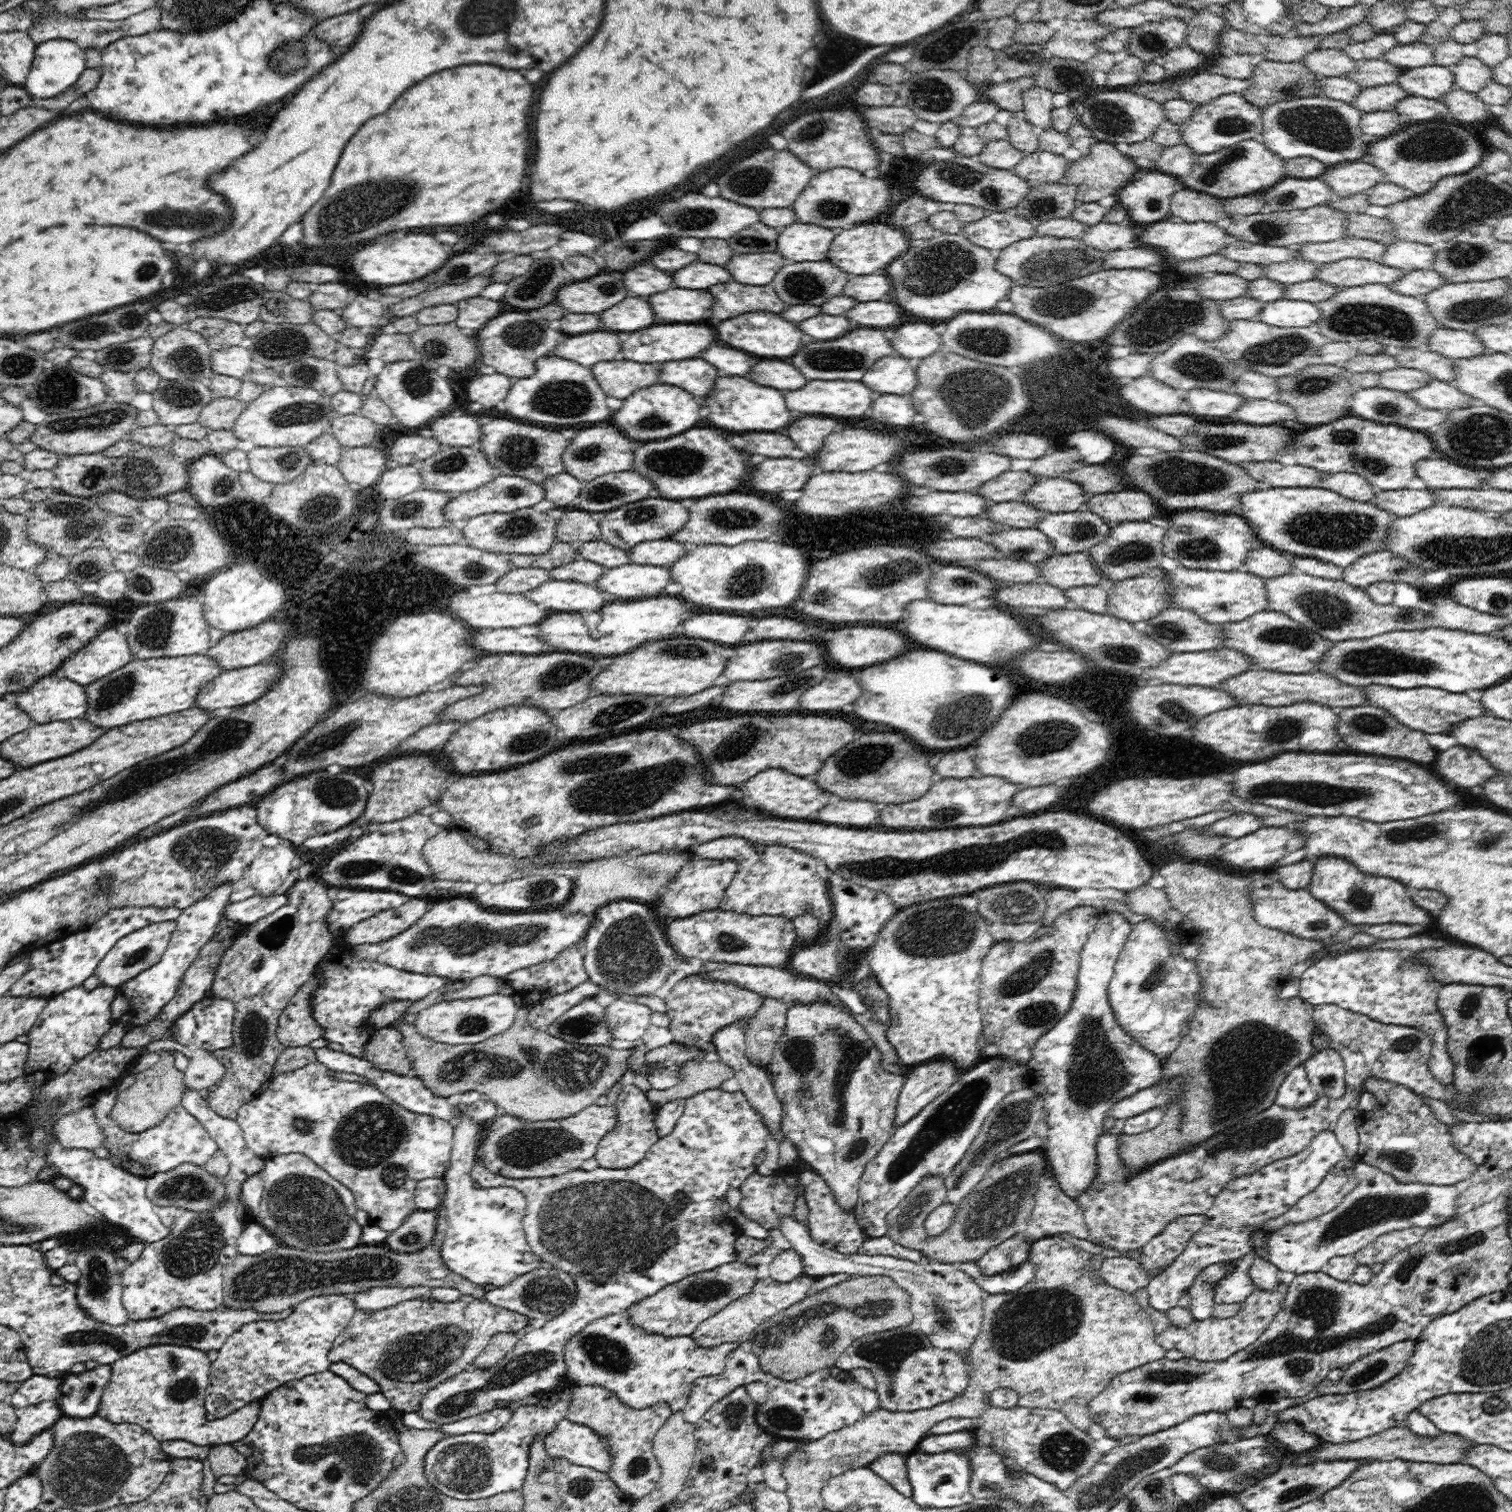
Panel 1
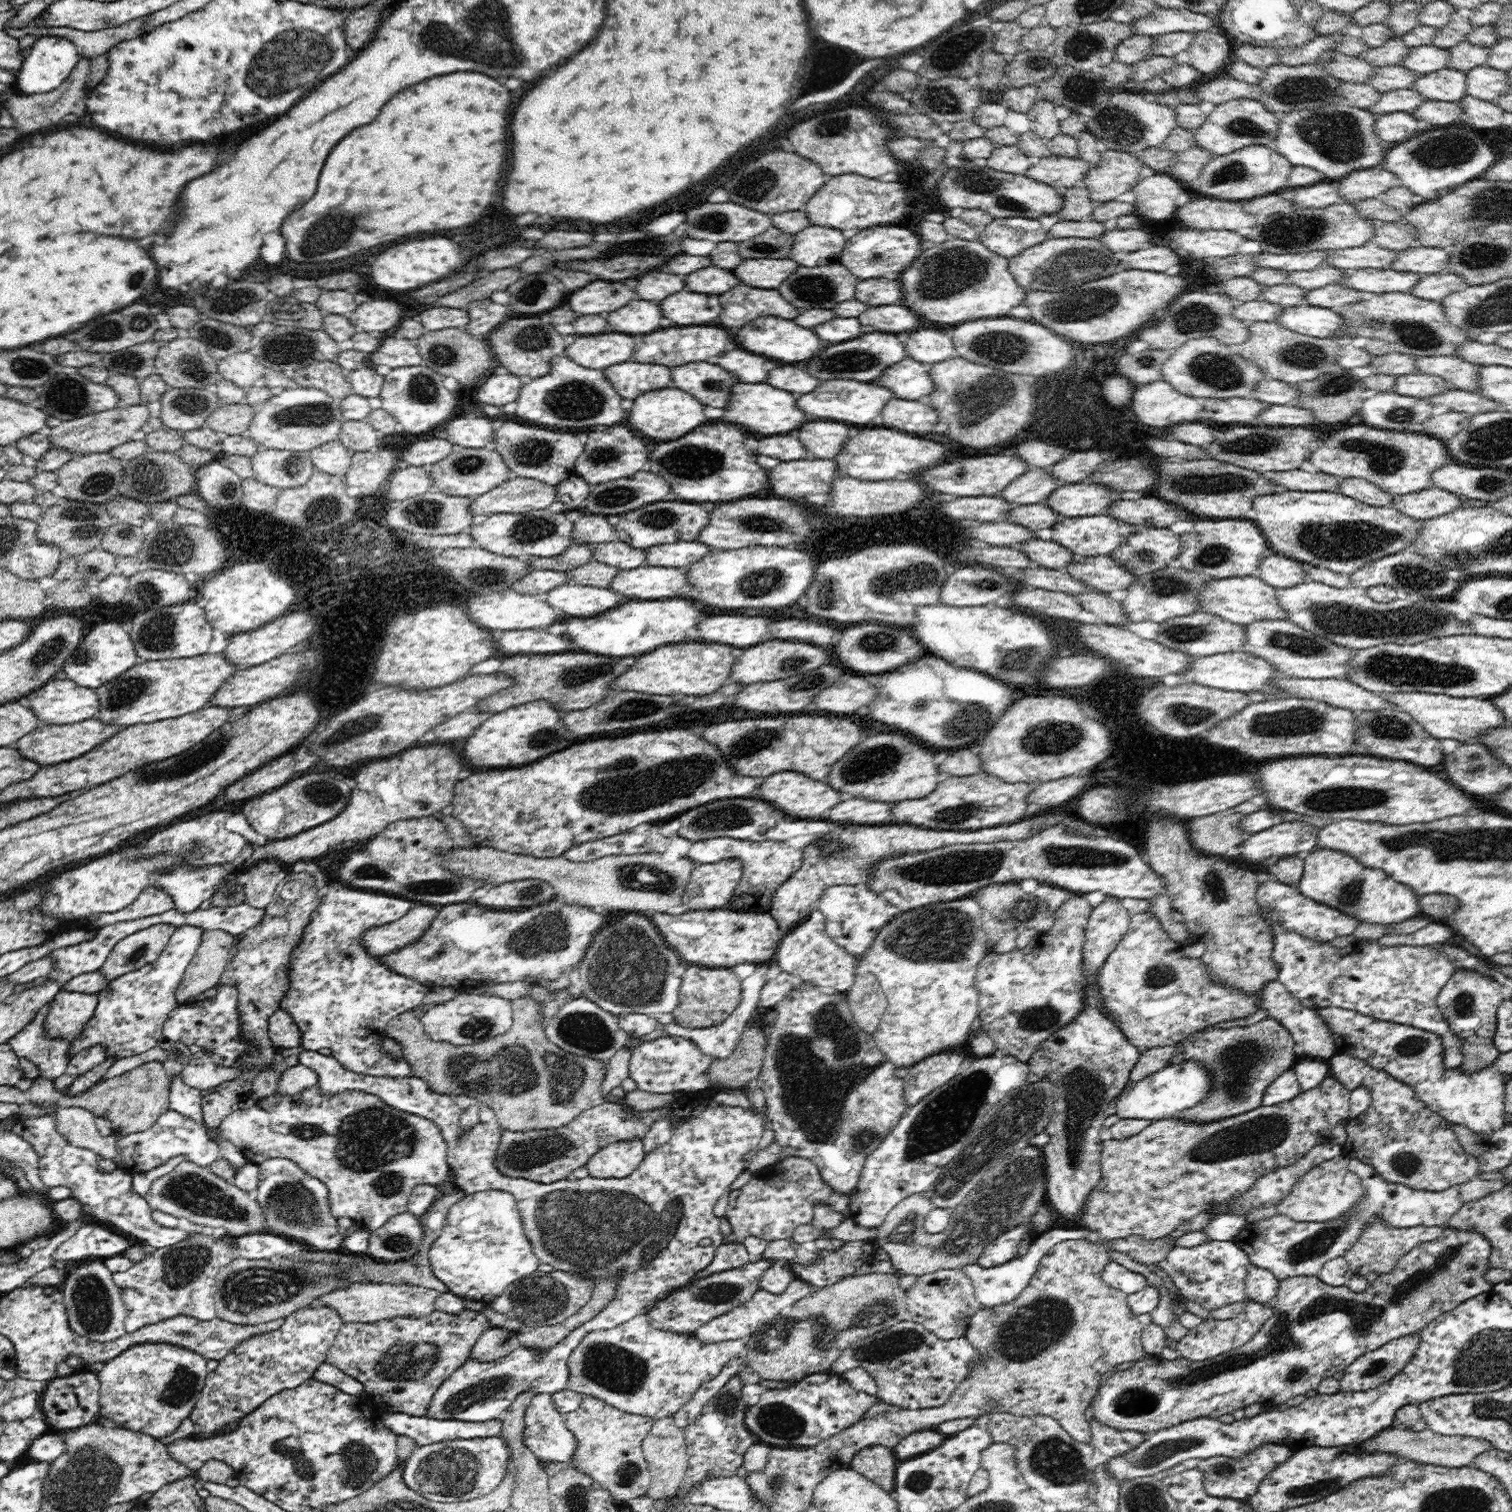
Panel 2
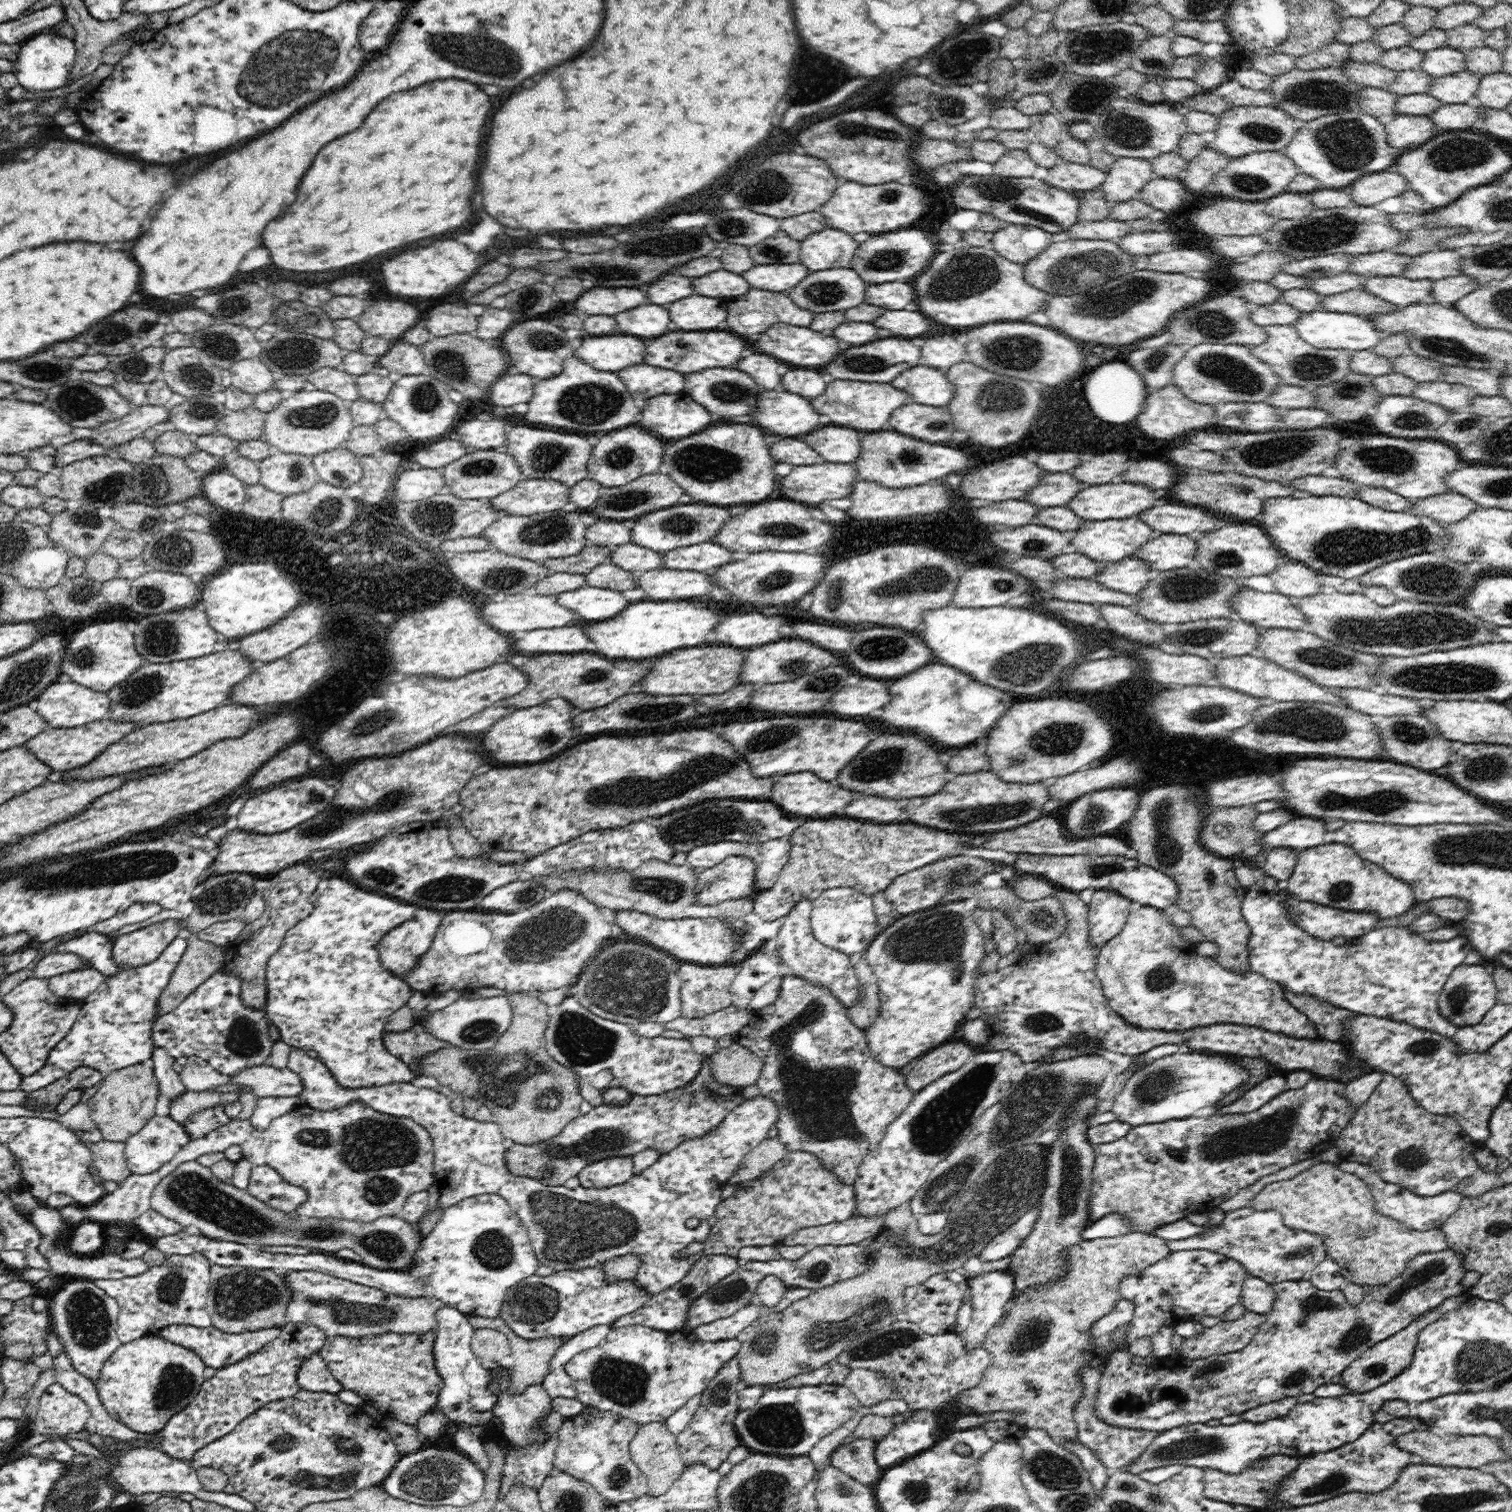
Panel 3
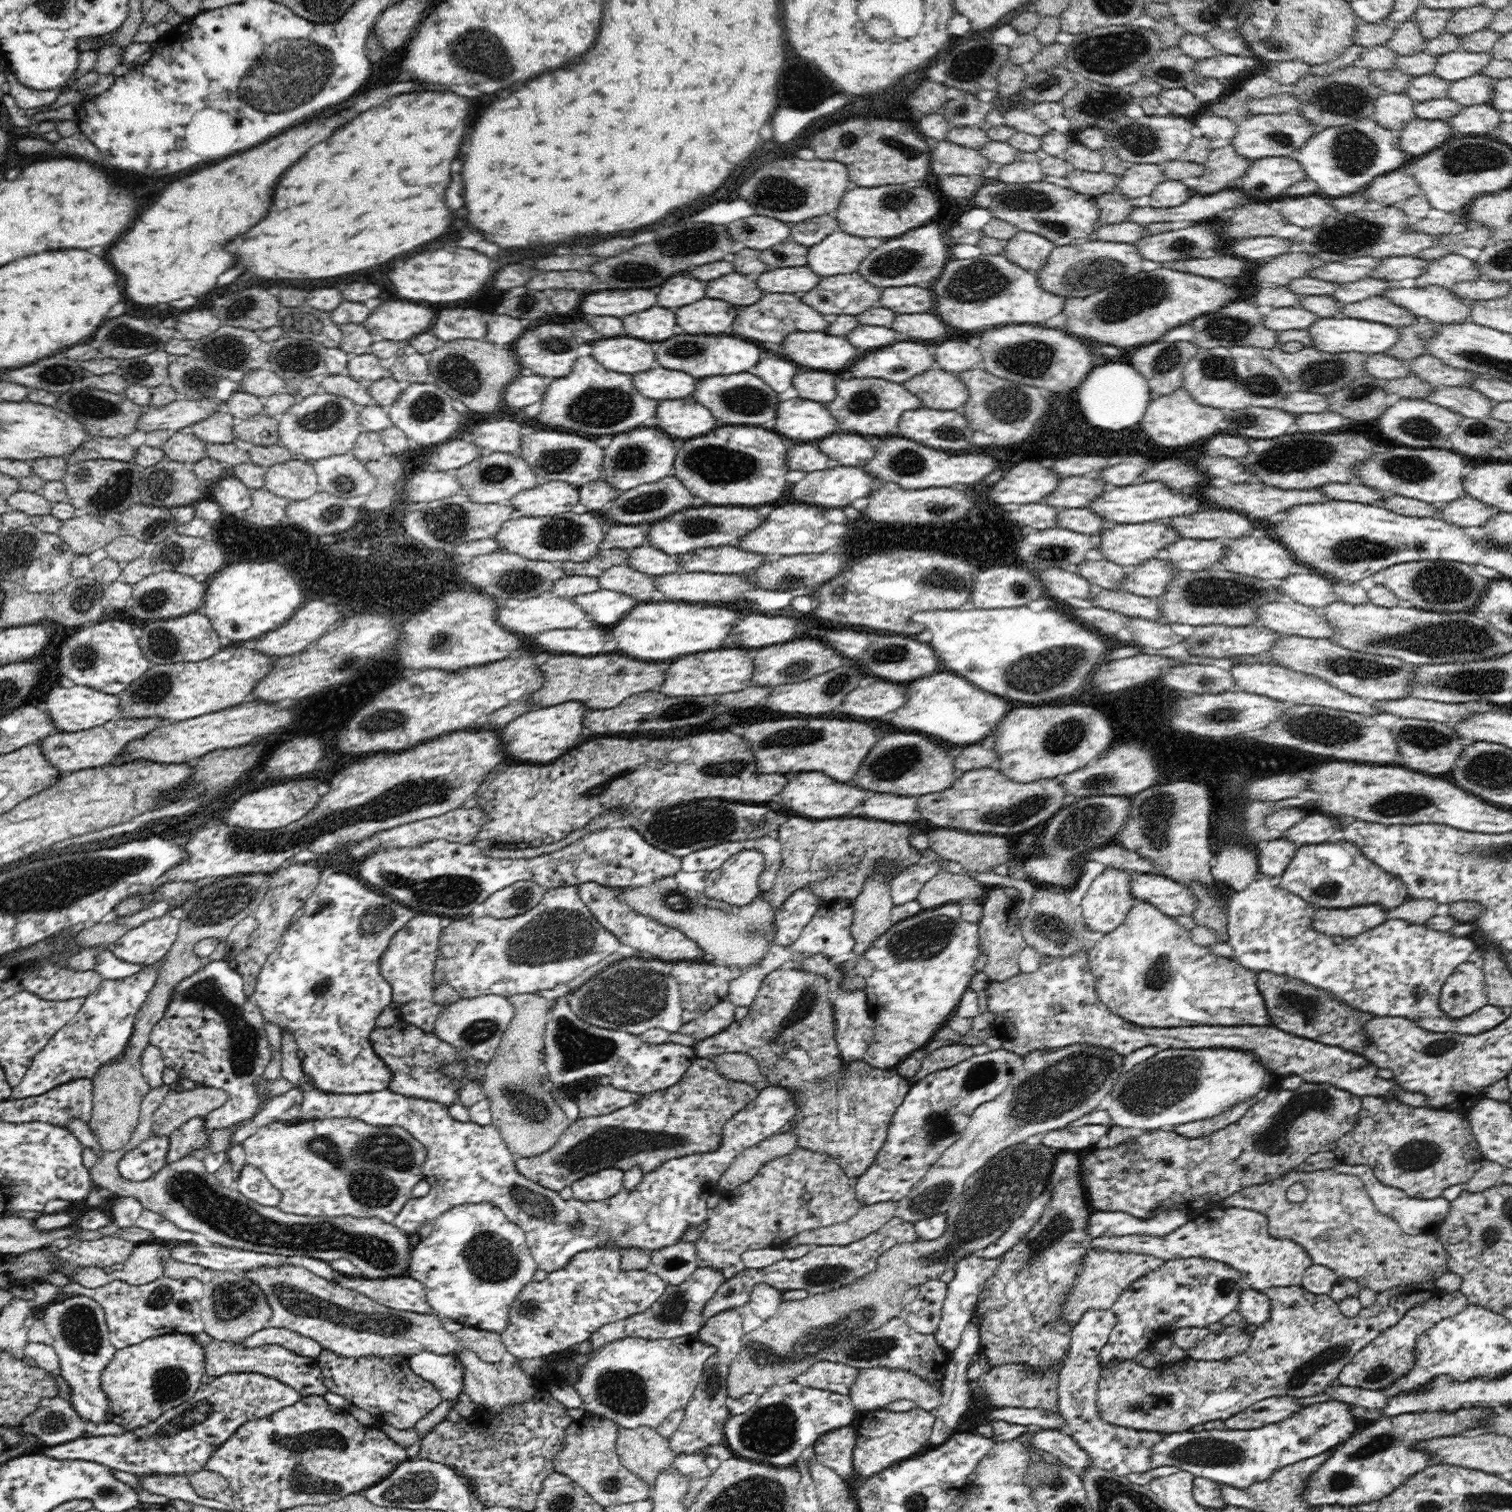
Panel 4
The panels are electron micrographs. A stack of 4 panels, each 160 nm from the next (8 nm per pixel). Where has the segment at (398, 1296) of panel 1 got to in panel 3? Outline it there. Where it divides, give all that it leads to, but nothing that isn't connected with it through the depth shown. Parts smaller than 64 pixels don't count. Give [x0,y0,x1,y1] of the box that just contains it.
[282,1271,444,1339]

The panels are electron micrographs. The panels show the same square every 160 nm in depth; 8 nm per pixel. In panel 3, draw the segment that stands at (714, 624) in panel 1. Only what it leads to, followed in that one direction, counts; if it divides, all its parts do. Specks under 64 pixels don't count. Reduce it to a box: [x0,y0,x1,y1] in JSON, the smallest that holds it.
[714,614,782,649]

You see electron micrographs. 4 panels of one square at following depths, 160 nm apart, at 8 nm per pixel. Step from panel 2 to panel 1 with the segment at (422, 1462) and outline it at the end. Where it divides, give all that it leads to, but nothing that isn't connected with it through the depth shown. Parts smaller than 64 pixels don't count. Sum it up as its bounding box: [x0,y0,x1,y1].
[424,1387,572,1501]

